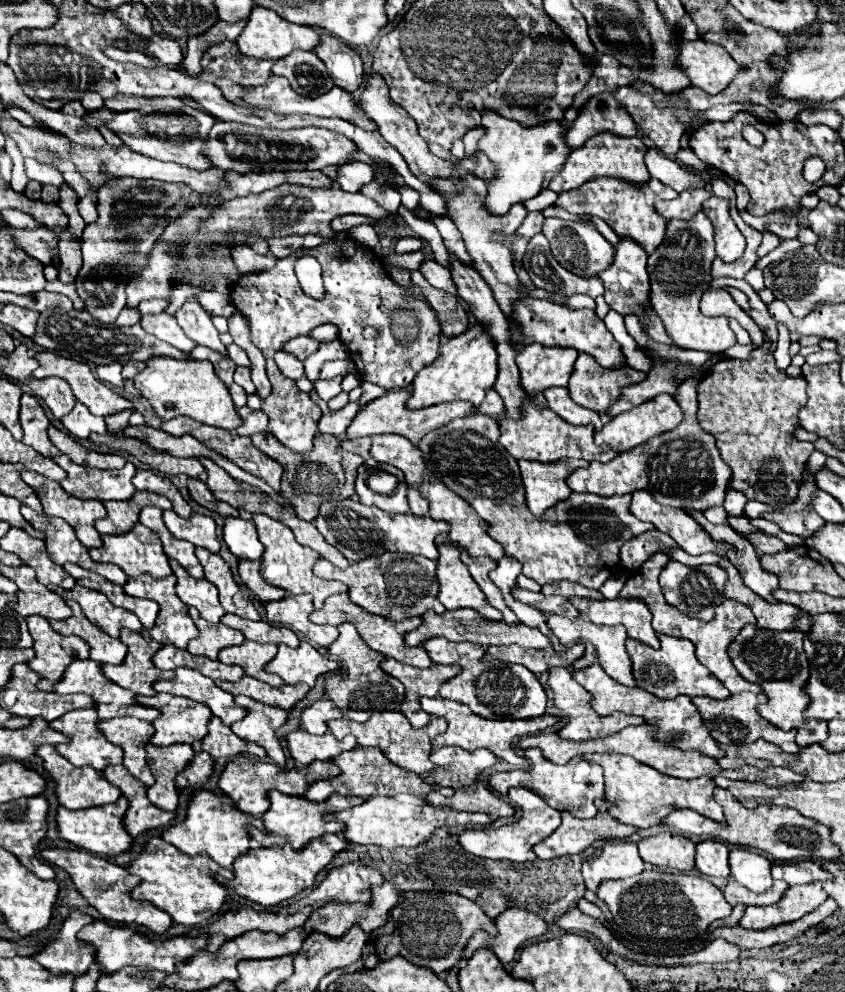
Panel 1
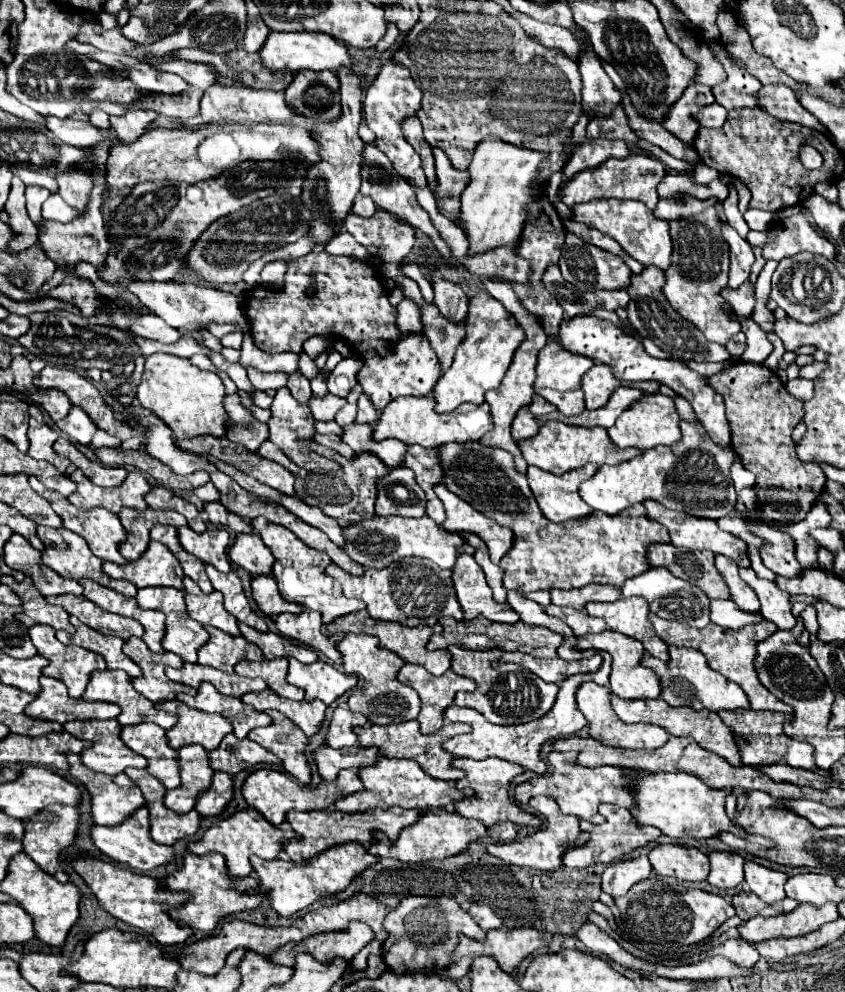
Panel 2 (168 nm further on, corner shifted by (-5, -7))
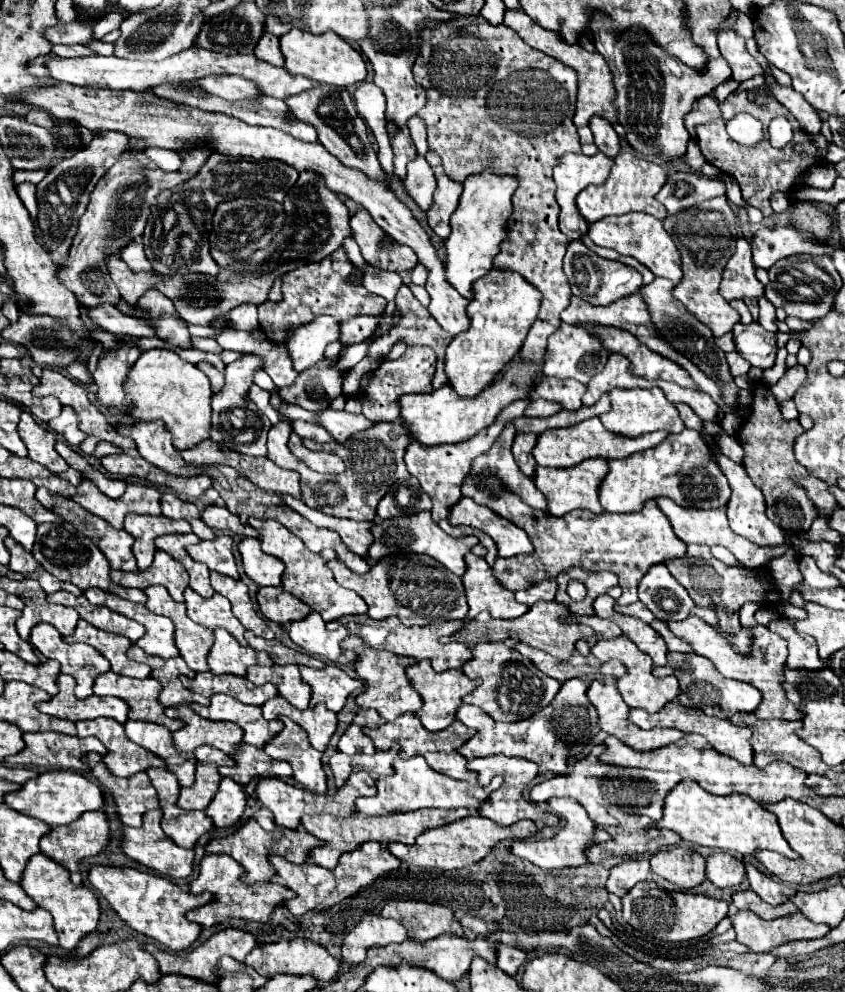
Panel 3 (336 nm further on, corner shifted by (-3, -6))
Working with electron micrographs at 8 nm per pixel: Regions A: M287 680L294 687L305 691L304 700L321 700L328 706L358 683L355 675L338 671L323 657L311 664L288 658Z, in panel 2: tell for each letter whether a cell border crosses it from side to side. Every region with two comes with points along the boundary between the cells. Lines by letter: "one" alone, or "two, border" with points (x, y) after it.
A: one

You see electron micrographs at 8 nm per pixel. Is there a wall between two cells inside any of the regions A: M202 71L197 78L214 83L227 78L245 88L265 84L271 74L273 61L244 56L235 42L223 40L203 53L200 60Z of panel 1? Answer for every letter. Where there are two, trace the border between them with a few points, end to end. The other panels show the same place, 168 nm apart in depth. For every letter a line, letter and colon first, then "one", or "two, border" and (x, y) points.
A: one

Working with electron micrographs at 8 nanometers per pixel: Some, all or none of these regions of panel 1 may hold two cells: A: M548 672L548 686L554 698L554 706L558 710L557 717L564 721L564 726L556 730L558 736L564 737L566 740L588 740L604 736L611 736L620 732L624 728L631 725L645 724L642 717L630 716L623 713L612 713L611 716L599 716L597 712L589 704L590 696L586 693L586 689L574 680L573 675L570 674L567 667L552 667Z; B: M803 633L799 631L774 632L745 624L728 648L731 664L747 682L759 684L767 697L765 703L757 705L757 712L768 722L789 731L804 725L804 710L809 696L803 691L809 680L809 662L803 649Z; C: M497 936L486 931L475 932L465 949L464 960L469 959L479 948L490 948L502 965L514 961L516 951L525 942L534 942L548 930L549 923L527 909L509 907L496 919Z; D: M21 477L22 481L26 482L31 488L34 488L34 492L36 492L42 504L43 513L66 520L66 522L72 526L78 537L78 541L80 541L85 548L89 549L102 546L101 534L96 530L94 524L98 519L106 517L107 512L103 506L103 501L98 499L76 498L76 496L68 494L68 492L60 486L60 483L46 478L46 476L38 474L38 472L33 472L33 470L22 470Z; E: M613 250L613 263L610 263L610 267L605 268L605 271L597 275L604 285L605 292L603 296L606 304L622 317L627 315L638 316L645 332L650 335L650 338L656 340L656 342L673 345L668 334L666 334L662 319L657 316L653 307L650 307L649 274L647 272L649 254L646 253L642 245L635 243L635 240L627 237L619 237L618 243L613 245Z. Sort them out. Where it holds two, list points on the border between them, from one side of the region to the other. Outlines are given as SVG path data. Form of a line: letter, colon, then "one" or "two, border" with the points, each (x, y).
A: one
B: one
C: one
D: one
E: one

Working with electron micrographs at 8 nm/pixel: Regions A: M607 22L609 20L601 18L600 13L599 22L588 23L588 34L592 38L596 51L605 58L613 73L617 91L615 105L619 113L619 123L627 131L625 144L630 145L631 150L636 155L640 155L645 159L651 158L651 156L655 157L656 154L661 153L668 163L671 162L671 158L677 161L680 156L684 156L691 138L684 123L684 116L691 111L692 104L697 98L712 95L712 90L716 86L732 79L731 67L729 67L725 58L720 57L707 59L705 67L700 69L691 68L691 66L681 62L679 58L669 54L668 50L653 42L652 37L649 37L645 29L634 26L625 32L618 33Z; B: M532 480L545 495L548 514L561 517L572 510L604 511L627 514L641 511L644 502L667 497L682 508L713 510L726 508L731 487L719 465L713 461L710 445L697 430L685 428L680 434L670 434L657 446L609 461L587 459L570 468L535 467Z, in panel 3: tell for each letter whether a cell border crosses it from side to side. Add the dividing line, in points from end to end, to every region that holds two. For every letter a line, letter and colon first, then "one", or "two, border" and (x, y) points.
A: one
B: two, border (608, 461), (607, 470), (597, 488), (598, 502), (603, 511)

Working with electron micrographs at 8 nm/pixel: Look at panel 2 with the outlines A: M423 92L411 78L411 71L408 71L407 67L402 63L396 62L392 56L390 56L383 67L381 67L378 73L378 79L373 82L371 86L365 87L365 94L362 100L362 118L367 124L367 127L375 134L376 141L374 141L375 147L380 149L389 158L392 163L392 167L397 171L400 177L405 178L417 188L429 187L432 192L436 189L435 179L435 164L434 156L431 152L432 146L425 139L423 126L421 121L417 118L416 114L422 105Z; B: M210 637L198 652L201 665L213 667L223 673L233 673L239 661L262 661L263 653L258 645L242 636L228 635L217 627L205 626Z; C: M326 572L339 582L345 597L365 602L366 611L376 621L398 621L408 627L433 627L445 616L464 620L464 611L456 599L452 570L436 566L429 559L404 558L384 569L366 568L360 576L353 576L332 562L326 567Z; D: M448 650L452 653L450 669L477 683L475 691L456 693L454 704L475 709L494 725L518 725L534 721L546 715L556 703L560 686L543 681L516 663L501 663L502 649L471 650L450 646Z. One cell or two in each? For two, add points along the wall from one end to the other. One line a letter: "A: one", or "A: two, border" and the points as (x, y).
A: two, border (415, 116), (405, 118), (401, 129), (403, 137), (420, 158), (420, 167), (428, 185)
B: one
C: one
D: one

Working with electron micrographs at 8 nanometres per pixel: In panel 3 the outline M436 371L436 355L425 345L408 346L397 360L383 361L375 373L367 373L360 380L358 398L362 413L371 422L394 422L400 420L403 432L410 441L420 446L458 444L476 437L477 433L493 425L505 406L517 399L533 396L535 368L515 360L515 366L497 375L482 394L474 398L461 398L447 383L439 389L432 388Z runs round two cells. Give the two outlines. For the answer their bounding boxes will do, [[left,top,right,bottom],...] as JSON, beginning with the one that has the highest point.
[[358,345,436,422],[398,360,535,446]]

